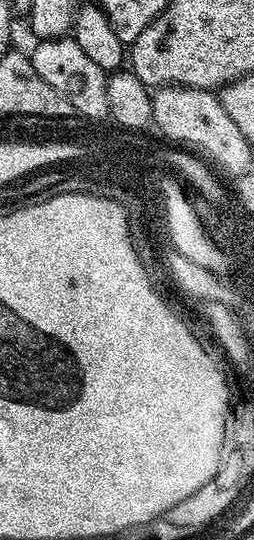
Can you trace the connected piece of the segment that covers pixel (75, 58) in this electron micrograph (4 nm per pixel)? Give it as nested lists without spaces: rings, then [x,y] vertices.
[[[72,37],[58,39],[42,39],[35,44],[37,47],[30,51],[34,70],[46,85],[54,85],[66,101],[70,101],[73,112],[84,119],[109,118],[106,89],[108,88],[108,75],[98,67],[93,58],[85,54],[85,50],[78,45]]]

